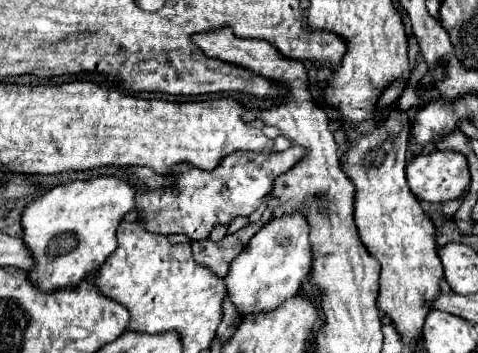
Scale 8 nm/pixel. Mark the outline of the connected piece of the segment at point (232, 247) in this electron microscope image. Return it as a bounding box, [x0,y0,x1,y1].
[193,208,273,278]

